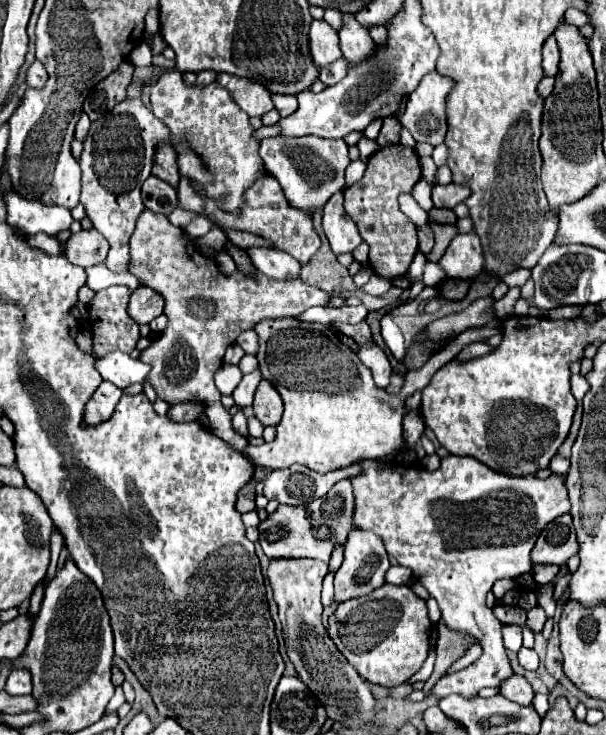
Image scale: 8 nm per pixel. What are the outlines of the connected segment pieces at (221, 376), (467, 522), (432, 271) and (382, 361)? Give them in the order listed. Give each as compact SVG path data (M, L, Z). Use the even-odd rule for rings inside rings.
M223 364L217 374L215 374L215 386L219 388L221 394L231 394L237 384L241 382L243 374L239 370L239 366L233 366L233 364Z
M469 456L443 458L441 468L435 472L403 468L395 462L381 464L379 460L357 460L355 466L361 468L359 476L349 478L355 494L355 526L375 532L383 540L387 554L393 556L401 566L413 570L417 582L421 582L437 600L441 608L441 620L449 630L469 632L483 646L483 654L477 662L453 676L443 676L431 688L431 696L477 696L481 688L499 686L501 680L513 674L513 668L509 664L501 638L503 624L493 616L491 608L487 608L485 594L497 580L515 578L531 570L531 550L535 538L551 520L571 510L565 490L565 476L551 474L545 480L537 476L509 476L505 472L489 470L487 464L481 464L479 460Z
M427 261L424 273L421 277L424 286L436 286L442 280L446 279L444 271L441 269L437 262Z
M365 342L365 344L359 344L357 356L359 356L361 362L373 372L375 384L377 384L379 388L387 388L389 376L391 376L391 364L389 364L389 358L385 356L385 352L383 352L377 344Z

